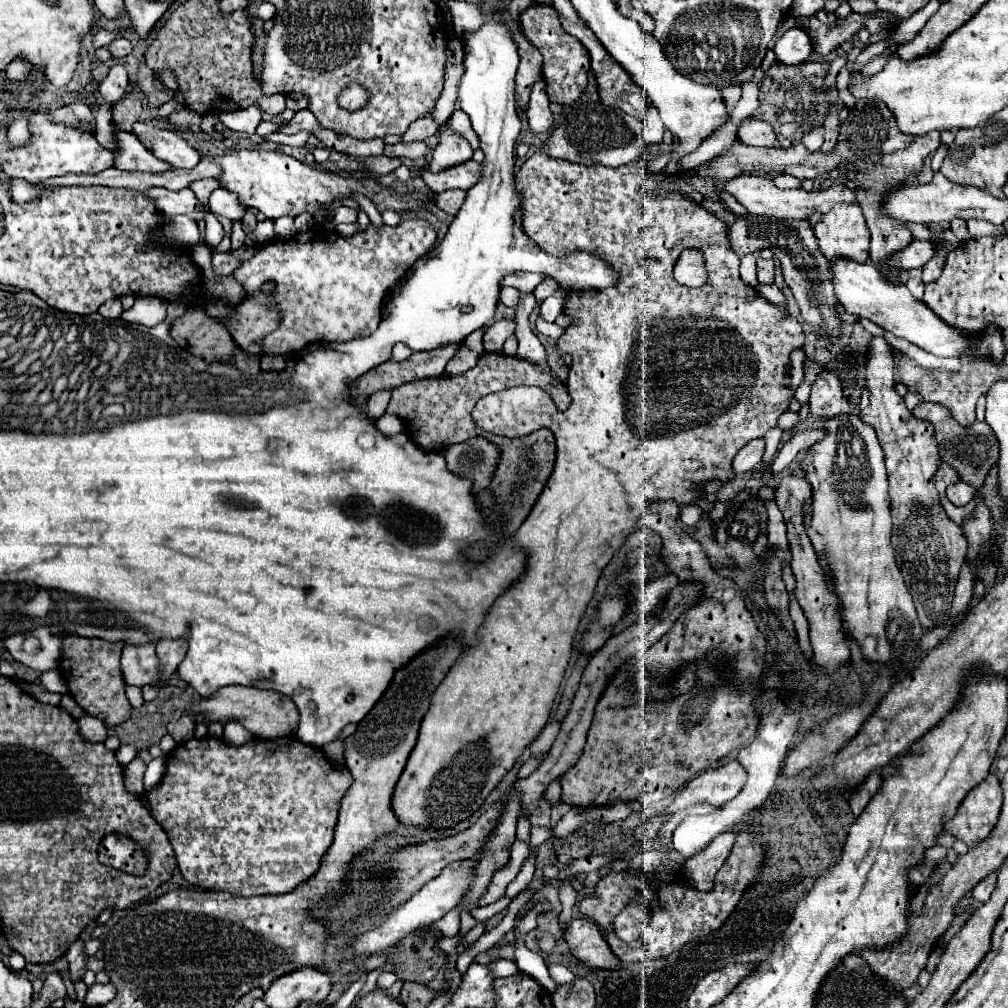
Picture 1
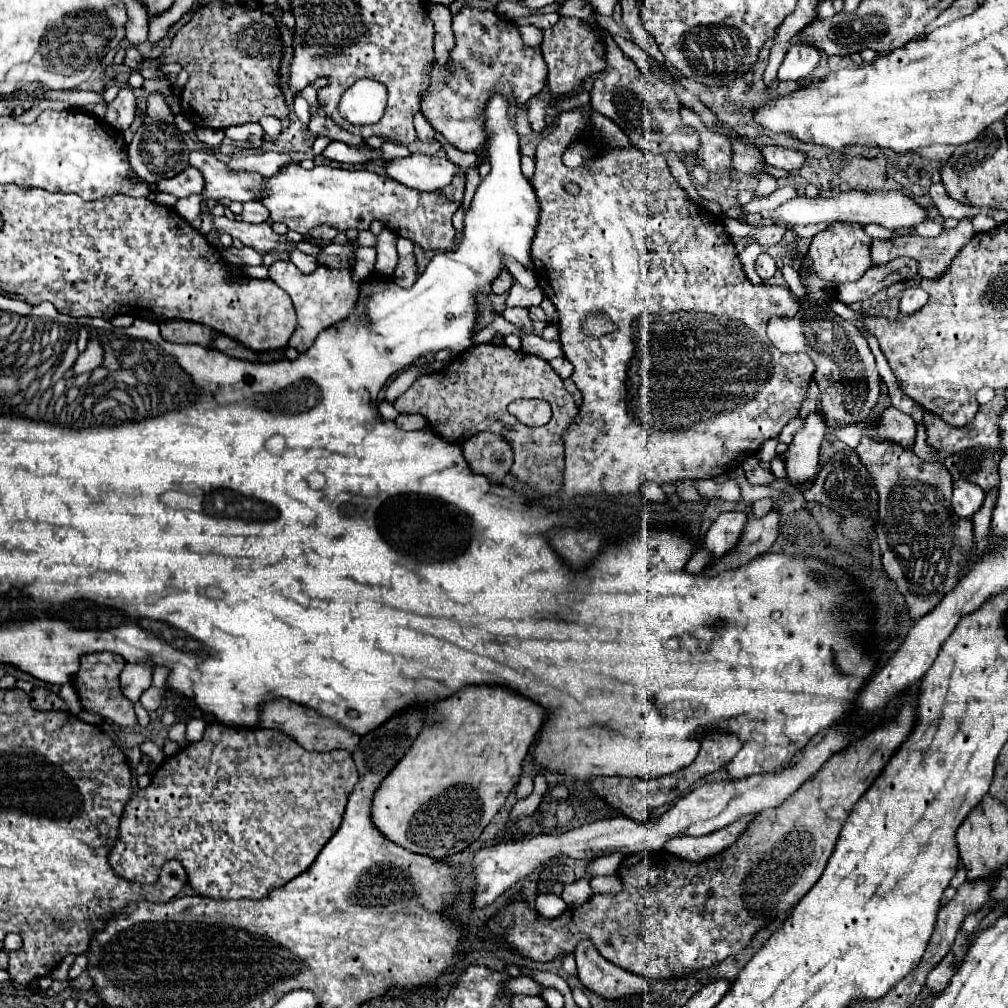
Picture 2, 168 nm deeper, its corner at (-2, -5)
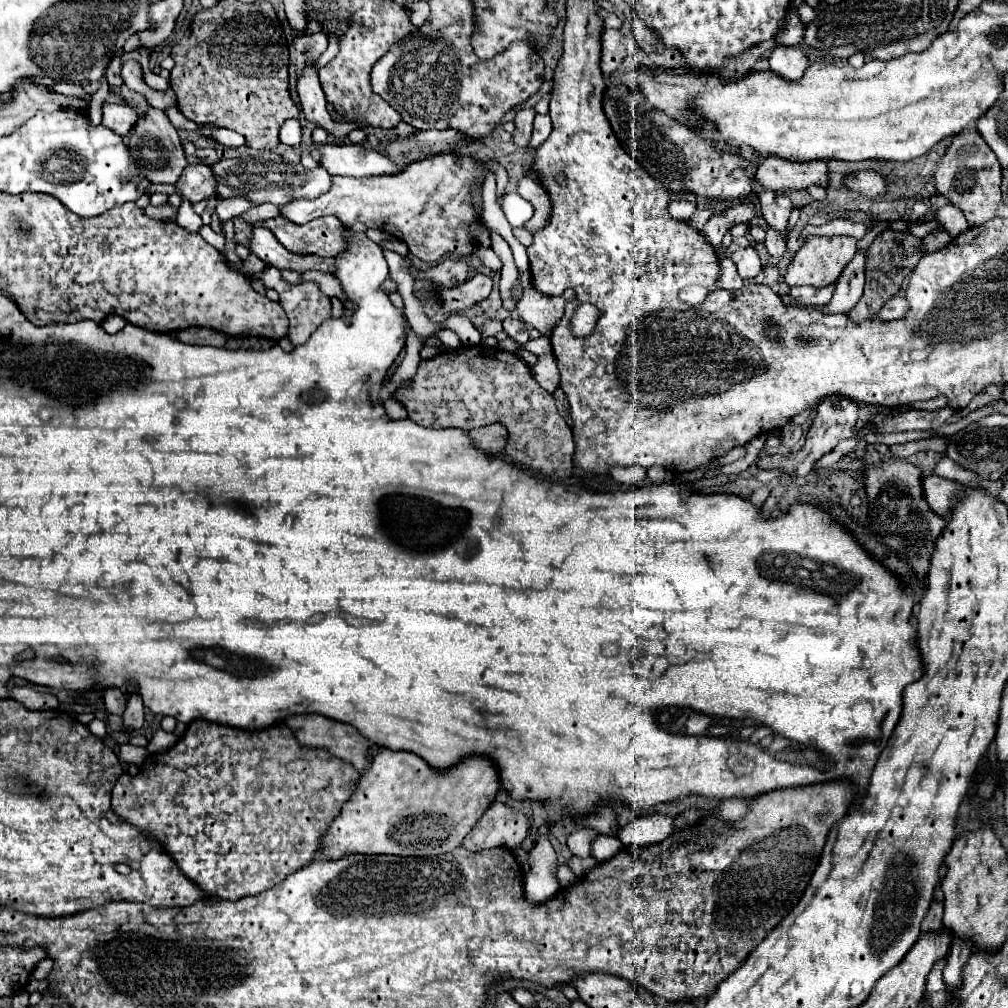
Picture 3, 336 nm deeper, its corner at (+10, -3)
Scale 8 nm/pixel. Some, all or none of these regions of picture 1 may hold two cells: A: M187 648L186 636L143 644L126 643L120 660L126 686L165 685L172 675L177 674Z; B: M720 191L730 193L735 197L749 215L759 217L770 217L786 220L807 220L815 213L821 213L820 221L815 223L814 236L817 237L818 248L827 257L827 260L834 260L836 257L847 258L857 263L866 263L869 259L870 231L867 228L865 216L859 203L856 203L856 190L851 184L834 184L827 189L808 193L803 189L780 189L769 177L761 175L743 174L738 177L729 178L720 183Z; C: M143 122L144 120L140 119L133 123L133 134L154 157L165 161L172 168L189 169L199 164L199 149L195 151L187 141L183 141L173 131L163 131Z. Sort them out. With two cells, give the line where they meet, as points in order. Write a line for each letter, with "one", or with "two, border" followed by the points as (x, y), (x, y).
A: two, border (156, 642), (155, 651), (159, 660), (161, 675), (160, 679), (153, 684)
B: two, border (856, 203), (836, 203), (823, 214)
C: one

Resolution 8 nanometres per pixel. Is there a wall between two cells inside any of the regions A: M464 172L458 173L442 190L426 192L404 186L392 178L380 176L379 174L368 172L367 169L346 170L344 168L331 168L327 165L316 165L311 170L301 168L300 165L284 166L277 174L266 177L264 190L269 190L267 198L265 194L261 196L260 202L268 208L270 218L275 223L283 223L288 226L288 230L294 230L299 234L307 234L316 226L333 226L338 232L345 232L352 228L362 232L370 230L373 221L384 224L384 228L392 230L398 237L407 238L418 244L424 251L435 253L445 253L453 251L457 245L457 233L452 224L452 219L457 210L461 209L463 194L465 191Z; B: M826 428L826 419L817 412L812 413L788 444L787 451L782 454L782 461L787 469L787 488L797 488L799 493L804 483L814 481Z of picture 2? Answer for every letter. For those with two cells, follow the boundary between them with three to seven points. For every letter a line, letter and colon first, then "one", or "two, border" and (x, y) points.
A: one
B: one

